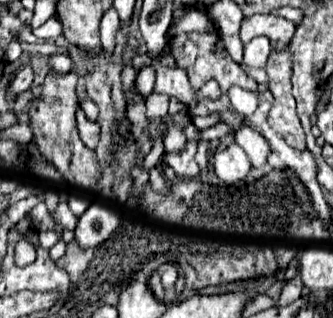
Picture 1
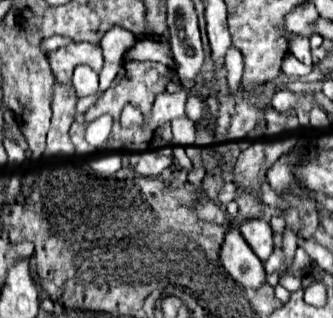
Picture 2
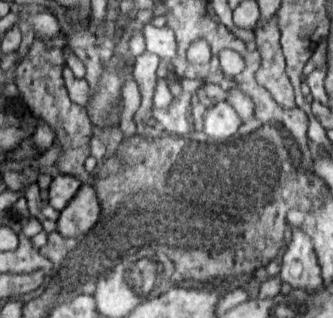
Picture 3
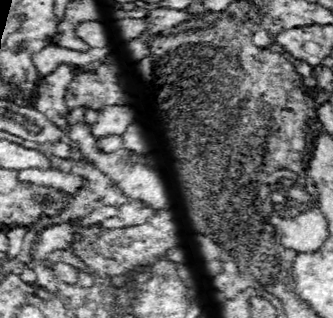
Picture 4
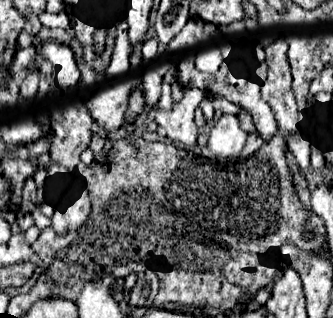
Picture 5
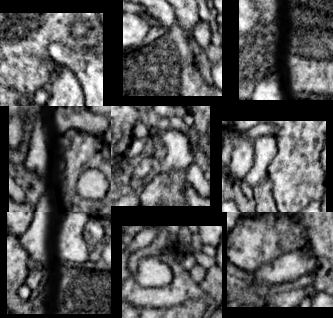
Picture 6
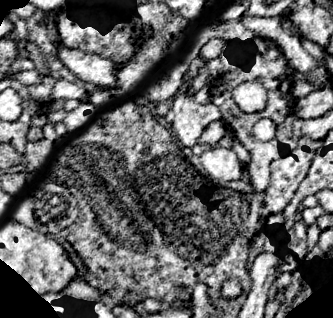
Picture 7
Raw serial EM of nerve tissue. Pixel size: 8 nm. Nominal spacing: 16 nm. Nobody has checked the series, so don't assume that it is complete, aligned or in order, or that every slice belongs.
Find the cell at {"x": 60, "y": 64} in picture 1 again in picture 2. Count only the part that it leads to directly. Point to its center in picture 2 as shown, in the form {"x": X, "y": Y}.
{"x": 282, "y": 100}

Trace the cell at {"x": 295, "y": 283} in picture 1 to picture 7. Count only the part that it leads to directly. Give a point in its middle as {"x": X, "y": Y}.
{"x": 126, "y": 315}

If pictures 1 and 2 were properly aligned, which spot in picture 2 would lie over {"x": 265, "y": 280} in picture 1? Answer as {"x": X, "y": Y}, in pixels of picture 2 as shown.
{"x": 73, "y": 311}

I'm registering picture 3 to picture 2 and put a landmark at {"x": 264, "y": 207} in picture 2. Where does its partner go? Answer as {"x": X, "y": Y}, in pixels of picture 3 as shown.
{"x": 57, "y": 164}

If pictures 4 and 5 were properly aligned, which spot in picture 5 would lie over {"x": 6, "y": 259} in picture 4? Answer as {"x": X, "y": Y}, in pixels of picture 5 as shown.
{"x": 38, "y": 13}

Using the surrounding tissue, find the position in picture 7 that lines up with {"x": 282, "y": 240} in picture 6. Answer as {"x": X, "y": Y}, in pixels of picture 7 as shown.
{"x": 109, "y": 47}

